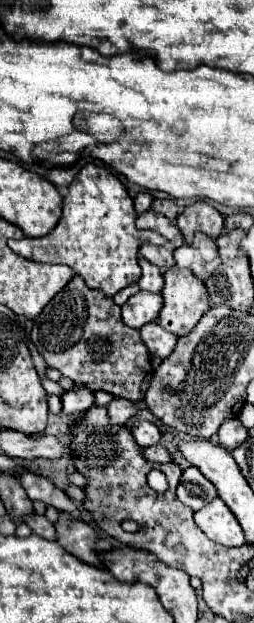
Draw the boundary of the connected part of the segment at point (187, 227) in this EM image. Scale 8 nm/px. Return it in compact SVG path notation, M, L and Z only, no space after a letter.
M199 200L177 216L177 226L183 232L187 244L193 242L195 232L203 232L209 238L219 238L223 234L223 216L213 206Z

